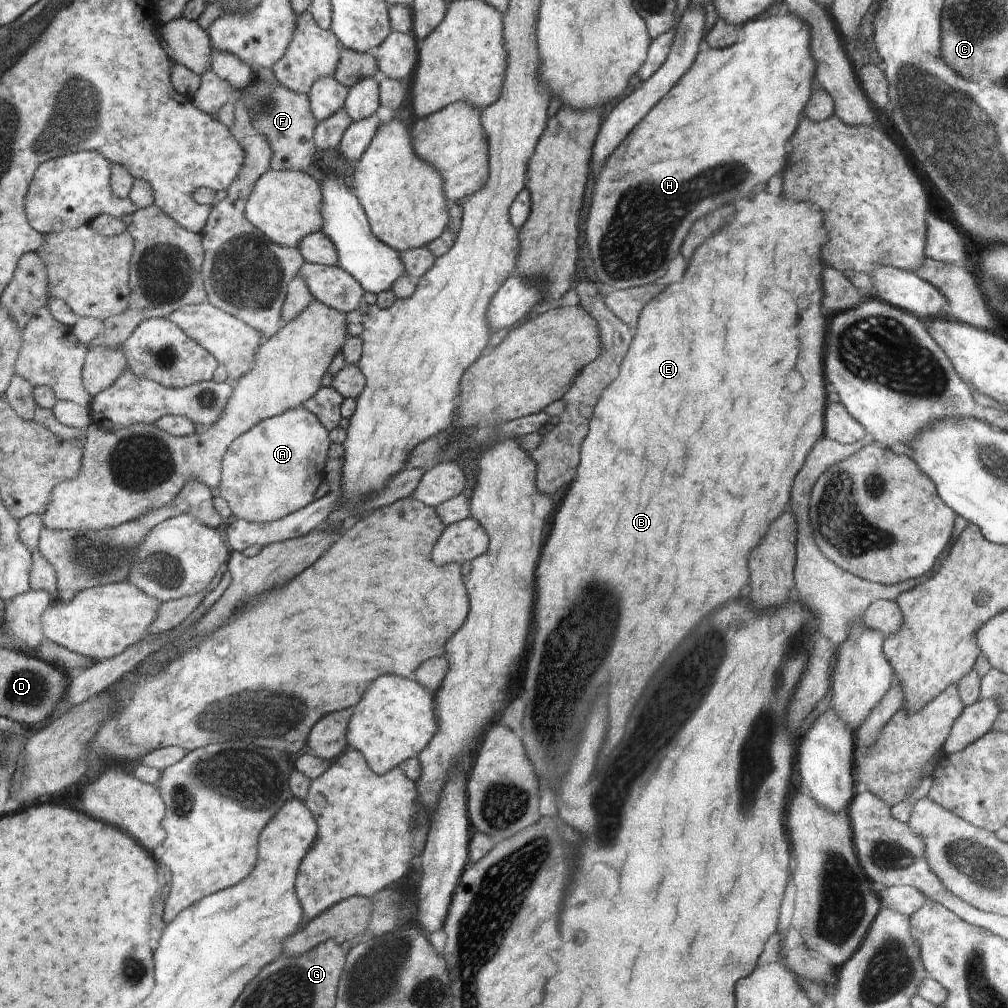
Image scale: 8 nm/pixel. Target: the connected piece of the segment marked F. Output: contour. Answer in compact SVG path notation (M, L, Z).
M254 79L247 86L234 90L233 96L243 101L253 117L253 127L269 142L272 169L304 171L309 168L318 155L313 137L318 122L312 114L307 94L289 91L280 83Z

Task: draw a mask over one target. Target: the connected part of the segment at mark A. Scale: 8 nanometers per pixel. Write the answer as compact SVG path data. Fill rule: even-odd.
M302 405L281 415L261 420L233 440L221 464L219 496L230 507L233 519L272 523L300 511L314 500L322 482L322 464L331 446L326 427Z

